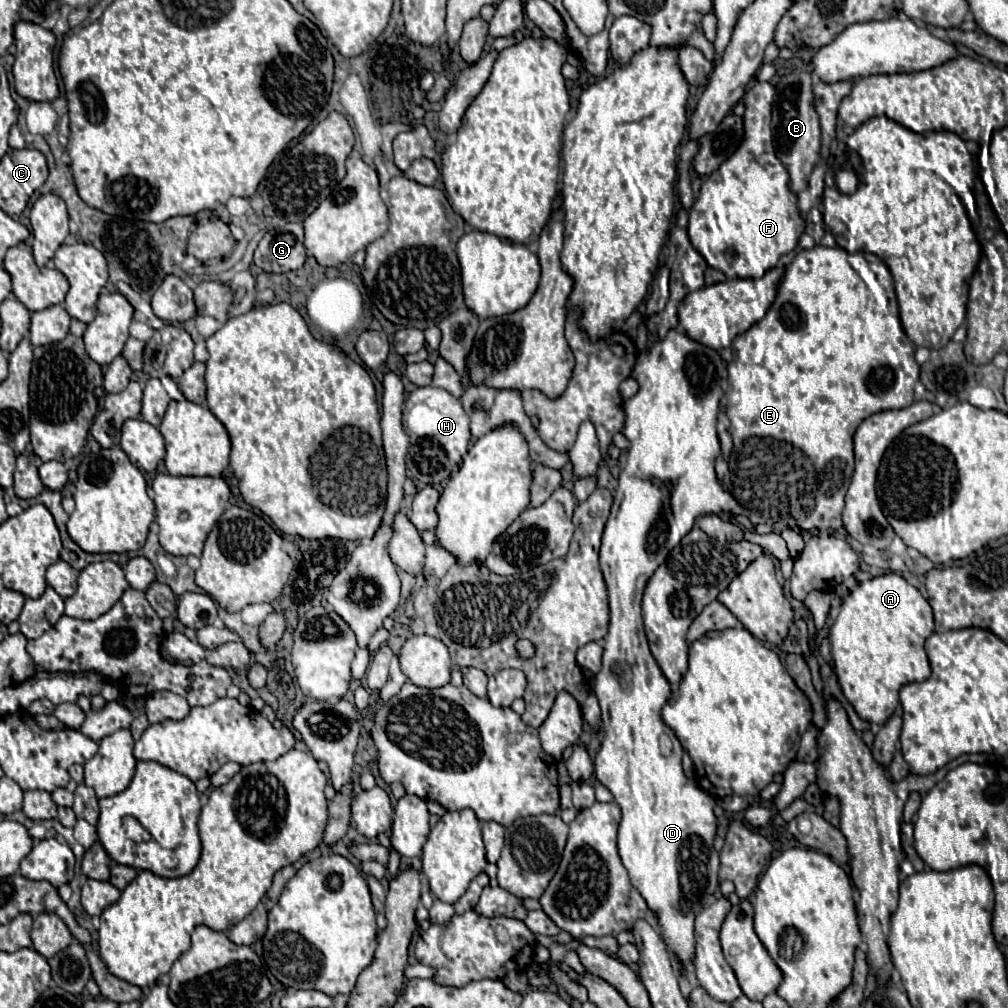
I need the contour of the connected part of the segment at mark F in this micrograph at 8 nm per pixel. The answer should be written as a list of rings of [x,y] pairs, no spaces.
[[[753,83],[745,93],[745,139],[741,147],[731,155],[721,167],[705,178],[701,193],[688,212],[688,236],[693,247],[705,257],[705,261],[723,271],[729,278],[759,279],[765,271],[773,269],[781,255],[793,251],[799,243],[799,235],[805,229],[801,213],[797,209],[797,195],[787,187],[787,169],[779,163],[773,143],[771,143],[771,105],[775,97],[775,87],[771,83]]]

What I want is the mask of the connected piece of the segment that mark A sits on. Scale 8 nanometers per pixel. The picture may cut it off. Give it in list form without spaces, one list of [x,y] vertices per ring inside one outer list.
[[[885,573],[869,581],[859,583],[855,591],[843,601],[841,611],[831,625],[831,653],[835,661],[835,671],[843,695],[853,705],[857,715],[869,723],[883,725],[899,705],[899,689],[905,683],[925,681],[931,675],[929,659],[925,653],[925,639],[933,633],[933,611],[929,601],[901,575]]]

